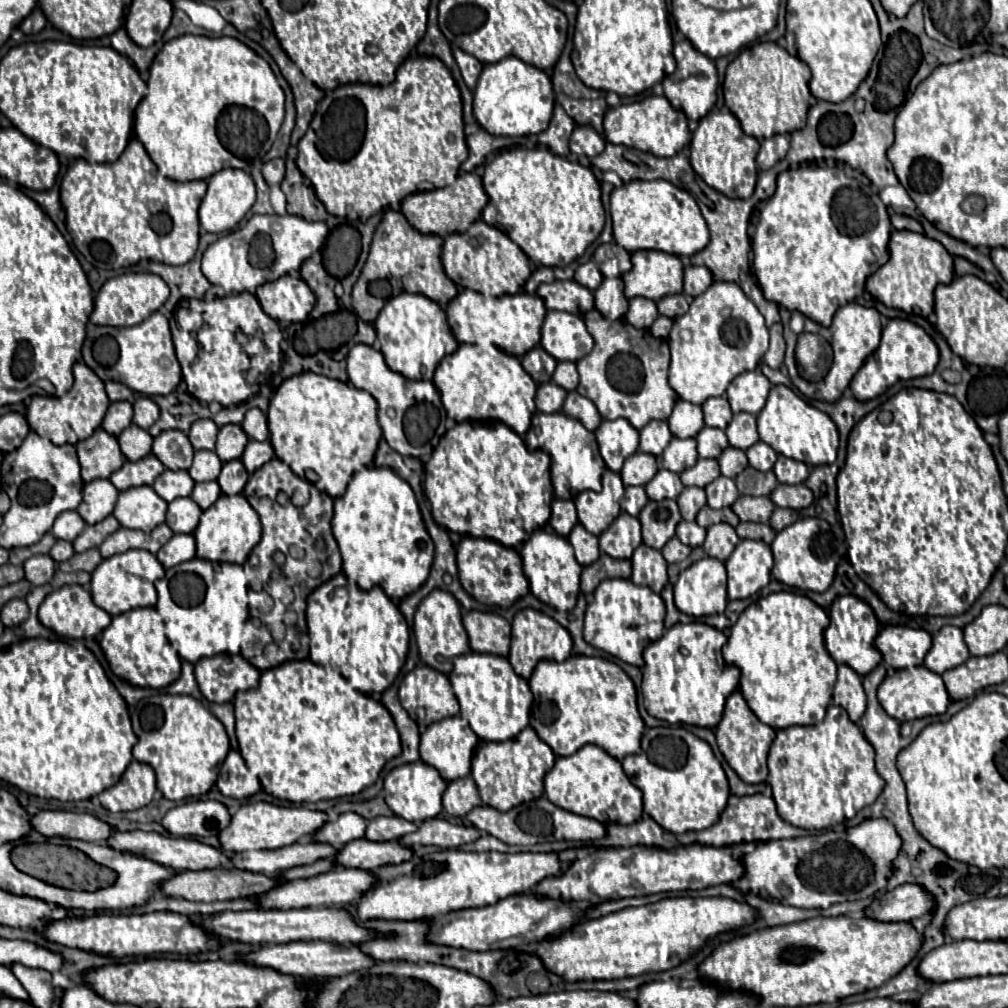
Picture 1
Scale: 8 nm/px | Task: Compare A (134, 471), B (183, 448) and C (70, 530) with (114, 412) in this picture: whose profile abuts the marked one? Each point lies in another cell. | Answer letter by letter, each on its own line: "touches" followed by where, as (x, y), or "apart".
A: apart
B: apart
C: apart

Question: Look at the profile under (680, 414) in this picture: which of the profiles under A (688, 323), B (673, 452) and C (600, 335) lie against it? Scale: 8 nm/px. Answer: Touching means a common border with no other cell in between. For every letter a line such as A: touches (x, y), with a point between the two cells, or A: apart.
A: touches (689, 401)
B: touches (684, 437)
C: touches (672, 410)

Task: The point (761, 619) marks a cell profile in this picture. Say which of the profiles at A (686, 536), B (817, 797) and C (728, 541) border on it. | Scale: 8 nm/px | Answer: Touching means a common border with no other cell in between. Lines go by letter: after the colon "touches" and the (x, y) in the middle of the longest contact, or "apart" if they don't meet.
A: apart
B: touches (806, 725)
C: apart

